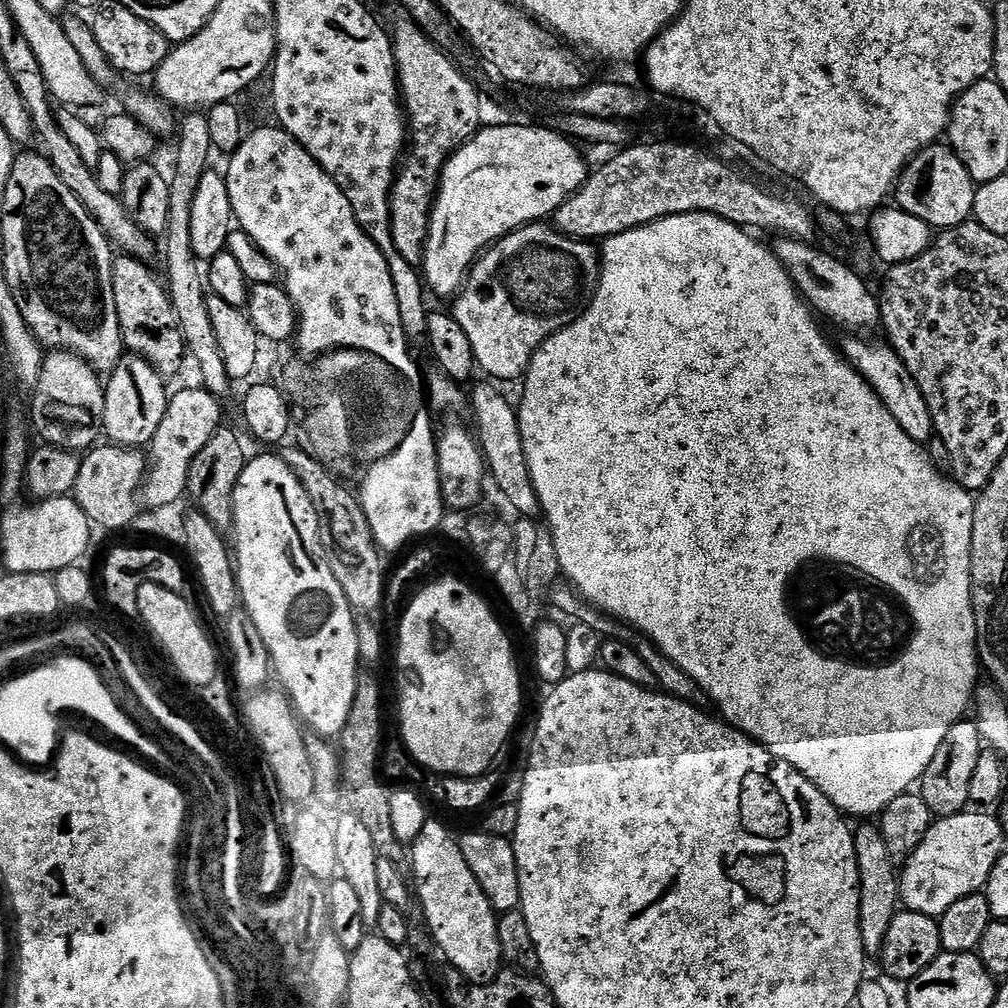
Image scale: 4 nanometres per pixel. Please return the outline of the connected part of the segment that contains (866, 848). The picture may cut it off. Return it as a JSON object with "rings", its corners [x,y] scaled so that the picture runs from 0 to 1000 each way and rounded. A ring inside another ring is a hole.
{"rings":[[[857,819],[848,824],[848,853],[852,867],[852,927],[858,945],[872,947],[879,924],[882,923],[892,898],[892,872],[886,854],[879,843],[872,820]]]}

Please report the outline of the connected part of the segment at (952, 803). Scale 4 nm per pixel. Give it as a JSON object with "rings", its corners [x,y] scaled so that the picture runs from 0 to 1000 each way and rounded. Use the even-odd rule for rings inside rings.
{"rings":[[[953,712],[946,720],[942,720],[942,724],[938,724],[938,732],[935,732],[931,748],[923,752],[923,760],[919,760],[911,775],[911,788],[925,805],[926,811],[947,810],[957,805],[961,797],[962,771],[966,768],[966,760],[970,760],[973,745],[974,735],[967,713]]]}

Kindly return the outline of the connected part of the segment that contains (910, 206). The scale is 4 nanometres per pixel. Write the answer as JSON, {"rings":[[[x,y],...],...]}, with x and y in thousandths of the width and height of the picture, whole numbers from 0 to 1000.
{"rings":[[[930,141],[902,159],[887,184],[887,202],[899,212],[915,216],[927,228],[939,228],[961,221],[969,186],[943,146]]]}

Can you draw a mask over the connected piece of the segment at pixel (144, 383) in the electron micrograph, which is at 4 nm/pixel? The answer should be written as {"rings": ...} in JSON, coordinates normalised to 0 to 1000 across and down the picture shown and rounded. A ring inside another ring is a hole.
{"rings":[[[127,351],[111,366],[103,386],[103,420],[108,438],[119,442],[147,442],[165,411],[168,390],[163,390],[164,378],[141,354]]]}

